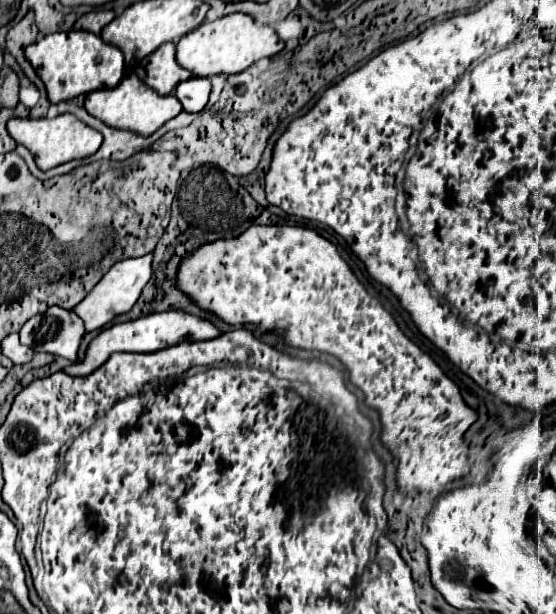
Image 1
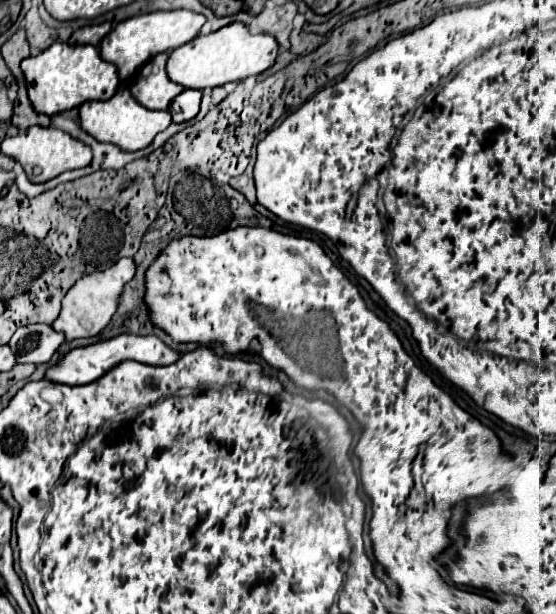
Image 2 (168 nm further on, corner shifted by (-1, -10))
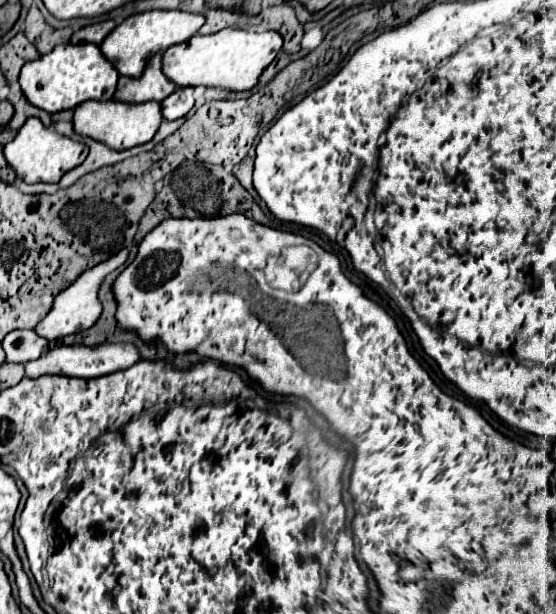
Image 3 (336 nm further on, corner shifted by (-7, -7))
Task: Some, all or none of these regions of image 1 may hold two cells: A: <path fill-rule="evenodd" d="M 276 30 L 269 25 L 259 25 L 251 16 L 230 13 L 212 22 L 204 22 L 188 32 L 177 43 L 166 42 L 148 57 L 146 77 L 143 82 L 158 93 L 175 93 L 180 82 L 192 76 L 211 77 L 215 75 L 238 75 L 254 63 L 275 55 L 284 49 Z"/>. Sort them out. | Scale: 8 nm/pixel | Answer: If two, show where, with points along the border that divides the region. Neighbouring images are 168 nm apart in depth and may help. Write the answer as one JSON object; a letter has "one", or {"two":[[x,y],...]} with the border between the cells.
{"A":{"two":[[175,43],[175,59],[193,74]]}}

